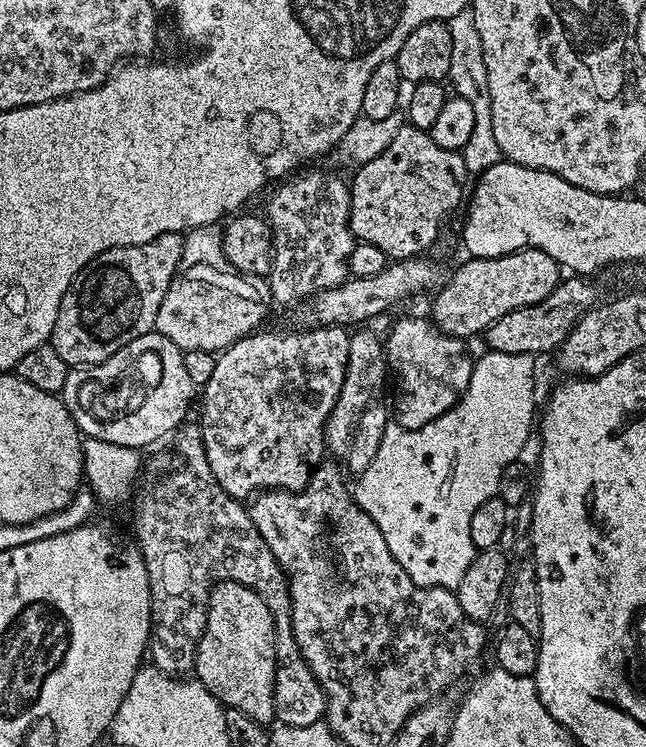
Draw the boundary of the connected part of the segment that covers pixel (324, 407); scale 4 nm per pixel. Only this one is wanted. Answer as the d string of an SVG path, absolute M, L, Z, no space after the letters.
M334 324L308 326L303 330L305 332L264 332L265 330L257 330L251 336L244 336L216 356L214 374L210 377L210 382L202 385L204 397L201 400L199 397L198 400L198 408L200 404L198 423L200 425L200 437L206 450L206 462L210 462L210 470L214 474L214 478L218 478L218 486L222 486L222 490L226 490L226 494L230 494L238 501L247 501L265 490L300 492L308 485L312 471L325 459L324 427L330 418L330 410L334 410L334 402L342 390L342 378L346 374L346 362L350 354L349 333L343 327Z

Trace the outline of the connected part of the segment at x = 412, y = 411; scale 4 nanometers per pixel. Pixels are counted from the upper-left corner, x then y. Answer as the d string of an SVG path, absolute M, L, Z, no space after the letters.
M404 316L393 322L388 340L386 336L386 359L394 380L396 376L395 423L403 428L421 428L460 401L466 386L470 386L474 363L474 356L464 344L467 343L459 336L439 332L425 317Z

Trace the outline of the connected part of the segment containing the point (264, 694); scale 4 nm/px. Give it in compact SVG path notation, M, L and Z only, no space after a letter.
M221 580L208 593L206 626L200 635L195 679L225 708L242 710L265 726L276 720L276 627L274 618L254 590Z

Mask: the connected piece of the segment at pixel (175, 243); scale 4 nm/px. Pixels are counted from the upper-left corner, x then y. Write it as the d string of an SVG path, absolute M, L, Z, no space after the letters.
M178 232L162 234L145 244L125 248L113 246L94 258L66 290L50 341L70 366L91 366L106 362L110 354L122 350L134 338L153 331L158 306L182 258L184 236Z

